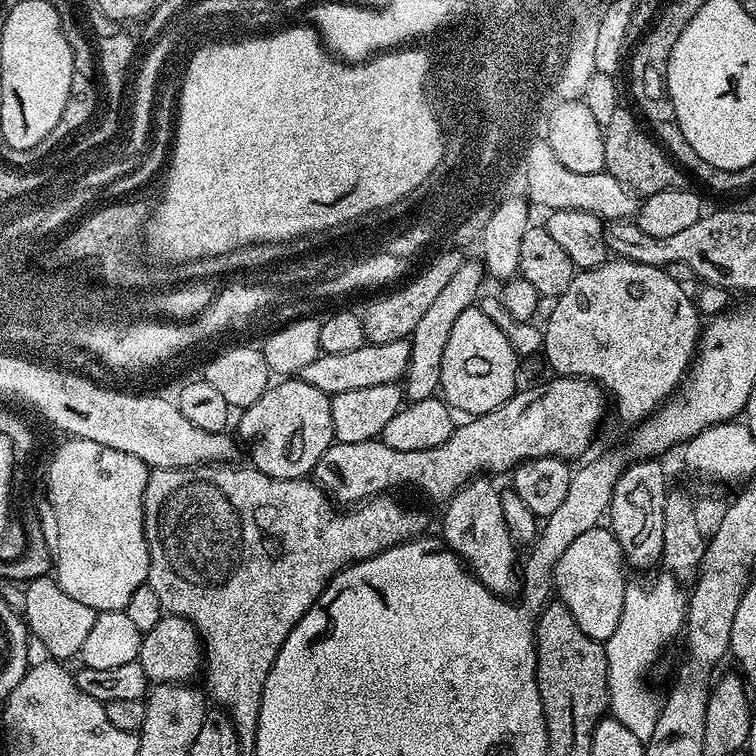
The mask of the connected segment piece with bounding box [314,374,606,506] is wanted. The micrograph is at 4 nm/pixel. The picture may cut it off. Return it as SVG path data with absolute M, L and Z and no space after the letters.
M556 374L551 378L553 380L536 384L533 388L521 387L502 406L481 416L465 419L466 422L461 428L460 425L453 427L450 438L446 438L442 446L434 446L430 450L390 450L390 446L383 444L379 438L349 444L334 442L316 463L315 483L340 506L359 505L381 493L391 493L394 490L391 488L400 488L403 484L425 492L432 500L447 502L458 489L481 474L507 473L517 464L543 456L558 456L561 460L571 461L572 456L582 455L591 446L592 439L600 428L600 419L604 416L606 393L596 381L585 380L582 376Z

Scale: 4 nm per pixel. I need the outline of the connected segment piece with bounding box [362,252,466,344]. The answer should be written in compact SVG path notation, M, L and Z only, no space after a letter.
M440 252L405 288L370 301L368 309L362 312L365 341L369 344L381 344L411 337L414 326L418 326L418 321L422 319L422 314L426 314L426 309L434 303L434 298L442 294L446 282L454 278L458 266L462 266L465 259L465 253Z

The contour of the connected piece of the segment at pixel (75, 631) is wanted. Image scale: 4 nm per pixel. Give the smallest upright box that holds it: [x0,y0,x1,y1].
[22,575,97,662]

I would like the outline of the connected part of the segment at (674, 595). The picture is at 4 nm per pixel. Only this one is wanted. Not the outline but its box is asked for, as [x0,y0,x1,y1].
[604,571,688,741]

